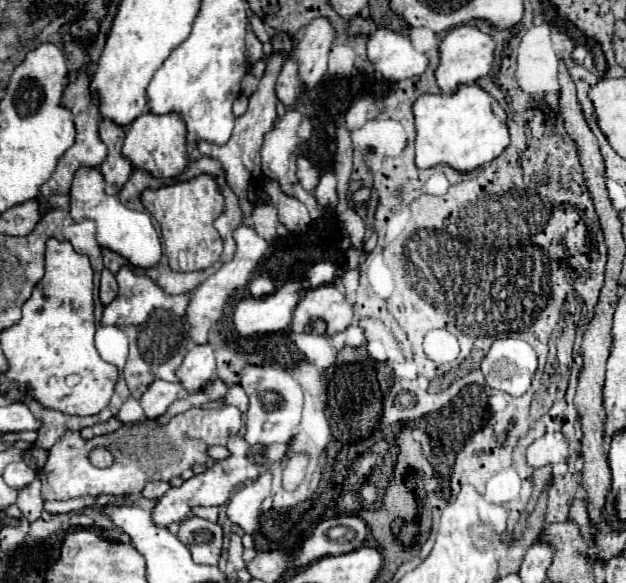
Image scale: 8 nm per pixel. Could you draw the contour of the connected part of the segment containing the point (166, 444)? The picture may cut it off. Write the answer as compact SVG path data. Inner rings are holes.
M224 405L222 409L210 411L192 407L162 427L146 419L140 423L122 425L114 433L88 441L84 441L80 433L66 433L62 441L50 449L50 457L40 471L42 497L46 501L64 501L84 495L132 495L140 493L148 481L170 481L172 477L178 477L184 469L190 469L194 463L210 461L206 449L212 445L226 445L228 433L238 433L240 429L240 415L240 409L234 405ZM100 445L112 447L116 455L114 467L96 469L94 465L90 465L88 453Z

